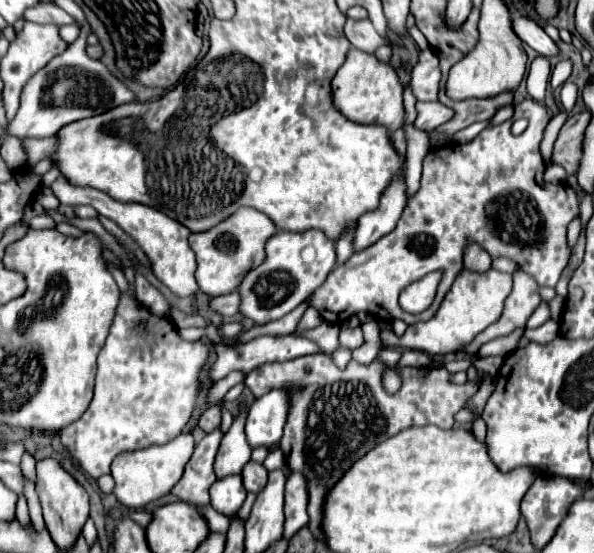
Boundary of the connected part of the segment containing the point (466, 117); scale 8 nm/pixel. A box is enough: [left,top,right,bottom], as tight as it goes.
[430,90,514,136]

